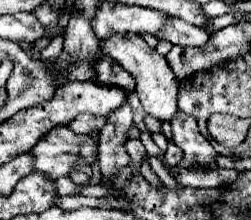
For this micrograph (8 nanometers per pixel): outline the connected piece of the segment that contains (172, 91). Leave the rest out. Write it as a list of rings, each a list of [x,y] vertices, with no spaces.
[[[123,33],[123,35],[111,35],[109,39],[99,39],[99,47],[103,49],[103,55],[117,61],[119,65],[123,65],[137,81],[137,95],[145,107],[145,113],[157,117],[157,119],[165,119],[169,121],[171,115],[177,113],[175,107],[175,97],[179,93],[179,81],[175,81],[173,71],[169,69],[167,61],[163,55],[159,55],[155,49],[151,49],[141,35],[135,33]]]

